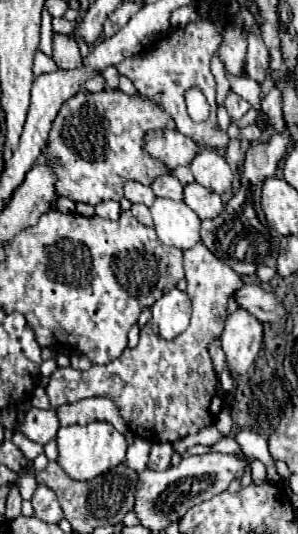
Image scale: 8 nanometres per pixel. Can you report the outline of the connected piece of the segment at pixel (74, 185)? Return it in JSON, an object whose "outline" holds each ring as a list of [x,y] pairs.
{"outline":[[[119,88],[101,92],[77,92],[57,112],[49,140],[35,160],[47,164],[55,174],[55,192],[59,198],[97,206],[105,200],[119,202],[127,180],[151,186],[155,178],[171,170],[145,150],[145,134],[173,126],[165,108],[143,94],[125,94]]]}

